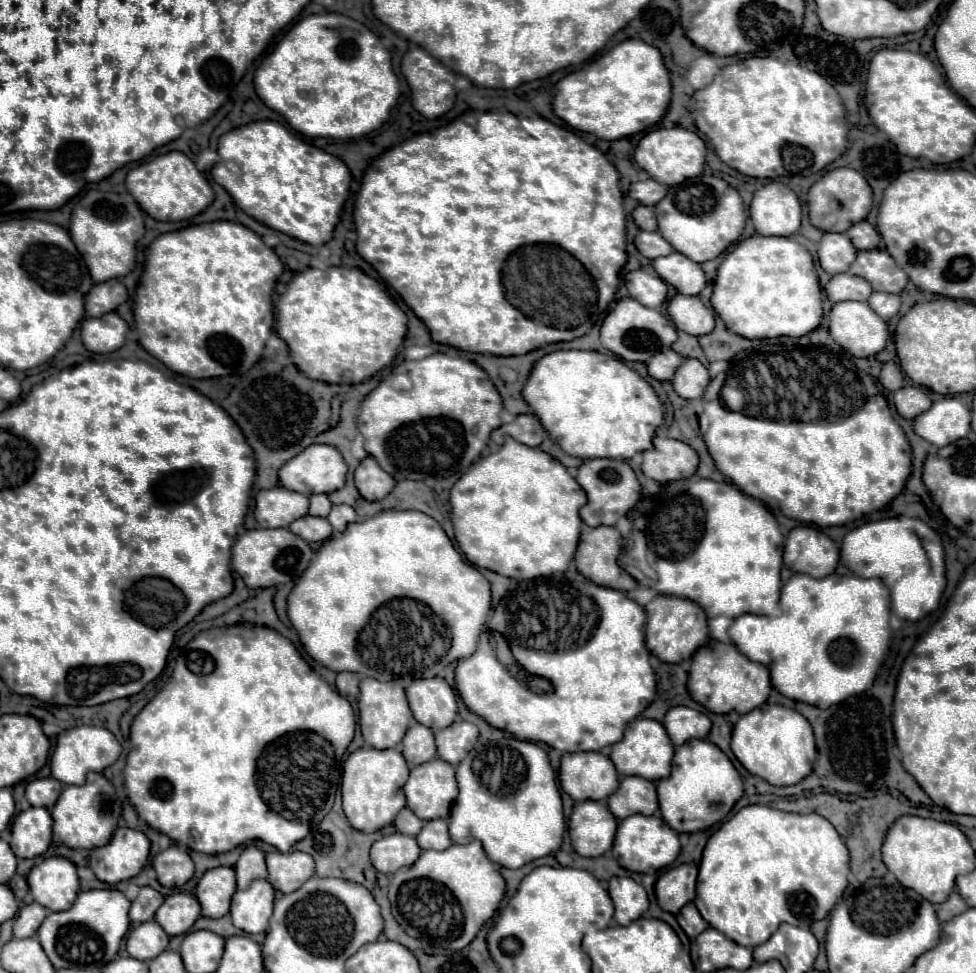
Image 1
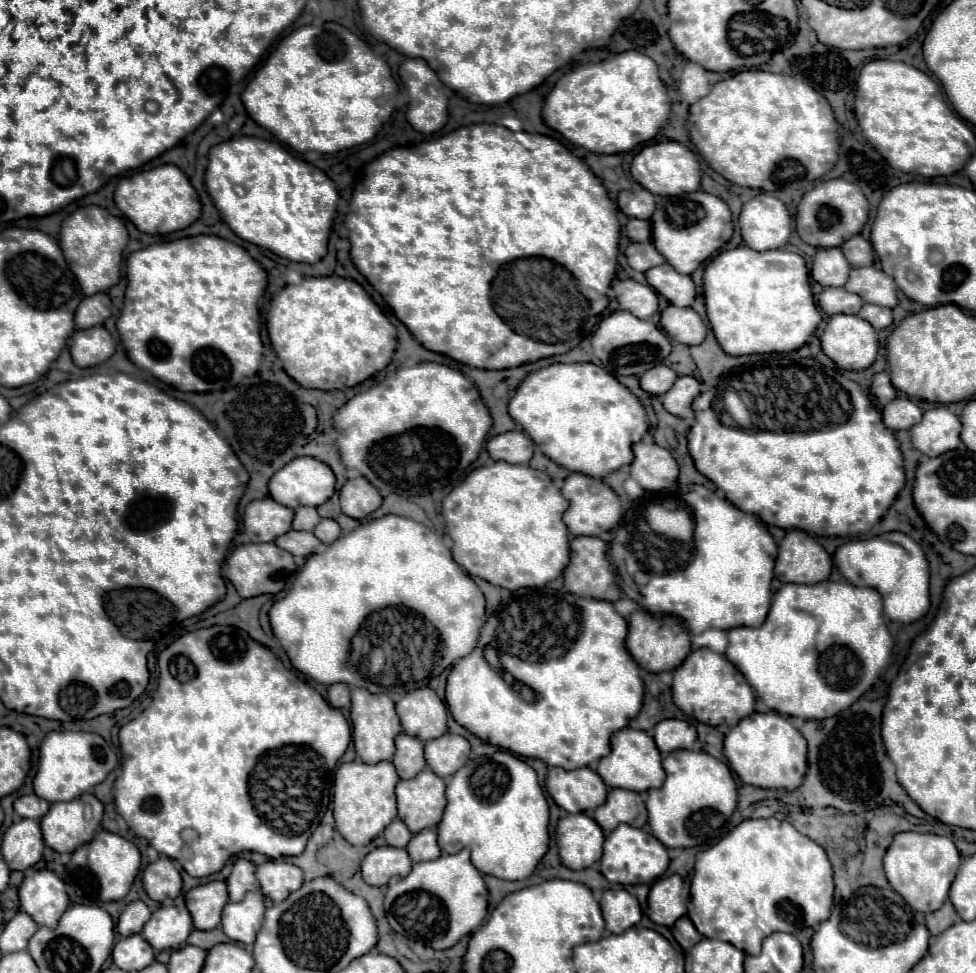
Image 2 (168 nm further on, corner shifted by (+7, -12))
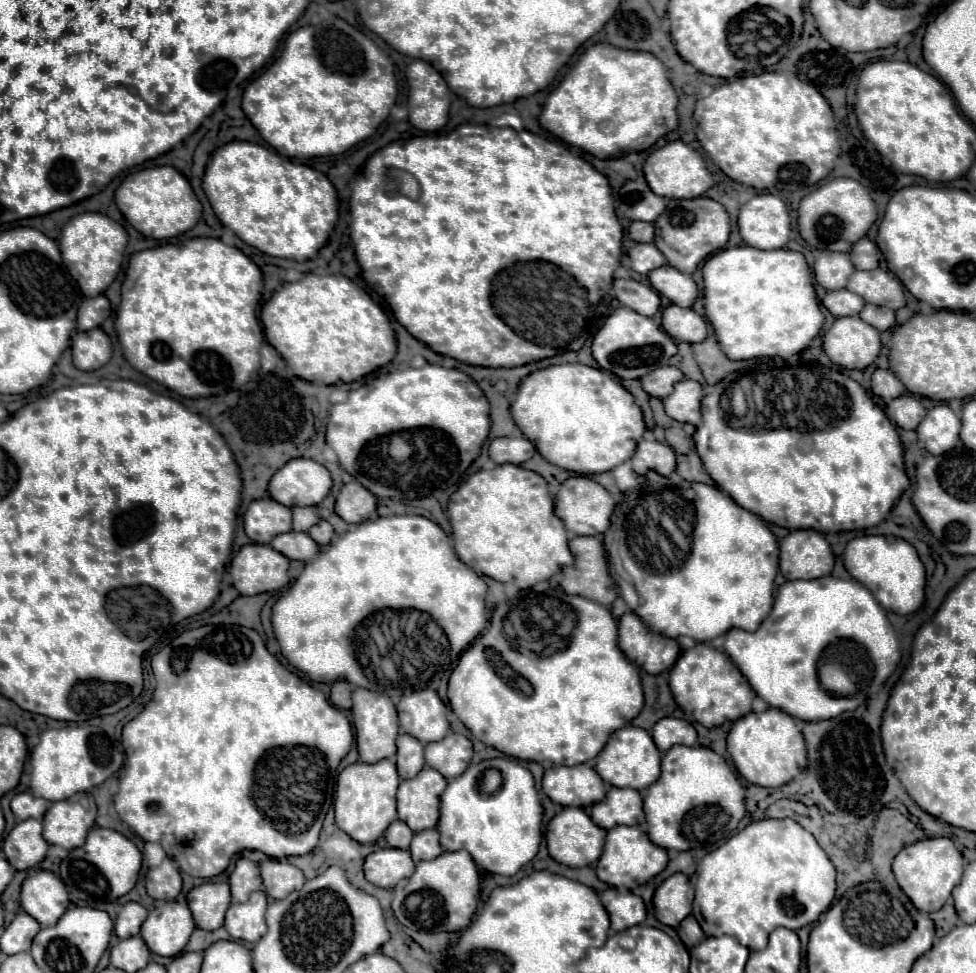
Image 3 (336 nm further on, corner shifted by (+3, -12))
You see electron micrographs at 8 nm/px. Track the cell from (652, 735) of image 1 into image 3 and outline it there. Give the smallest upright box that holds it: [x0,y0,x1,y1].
[596,725,660,791]

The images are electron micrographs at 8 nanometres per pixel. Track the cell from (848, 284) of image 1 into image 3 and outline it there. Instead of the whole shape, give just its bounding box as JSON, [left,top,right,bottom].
[822,289,864,317]

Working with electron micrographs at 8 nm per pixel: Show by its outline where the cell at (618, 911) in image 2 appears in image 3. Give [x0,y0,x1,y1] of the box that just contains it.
[600,889,646,931]

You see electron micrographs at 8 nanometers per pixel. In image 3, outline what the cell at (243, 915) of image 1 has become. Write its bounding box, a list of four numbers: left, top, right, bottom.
[224,891,268,941]

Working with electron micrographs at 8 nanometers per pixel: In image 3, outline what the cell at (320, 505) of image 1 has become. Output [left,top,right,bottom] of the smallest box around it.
[292,507,318,531]

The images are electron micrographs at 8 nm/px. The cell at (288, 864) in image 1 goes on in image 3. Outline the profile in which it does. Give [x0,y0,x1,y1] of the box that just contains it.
[260,859,306,899]

